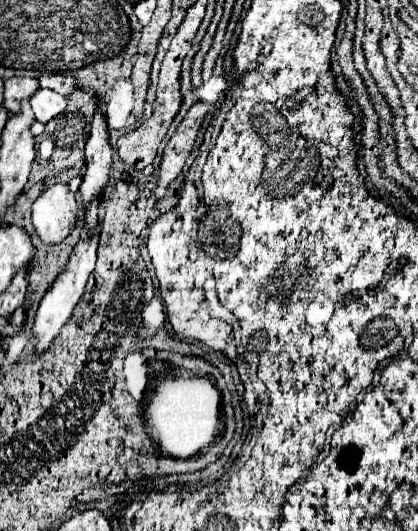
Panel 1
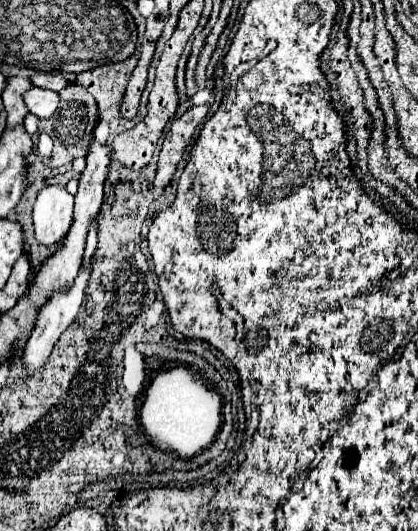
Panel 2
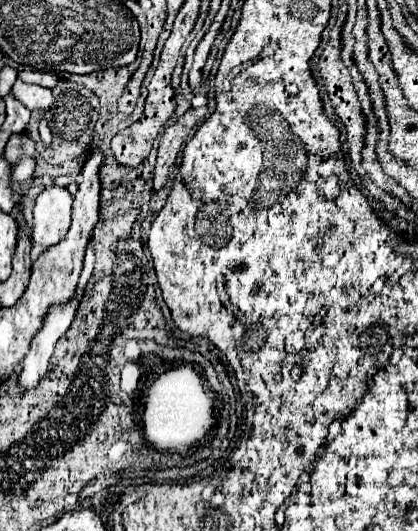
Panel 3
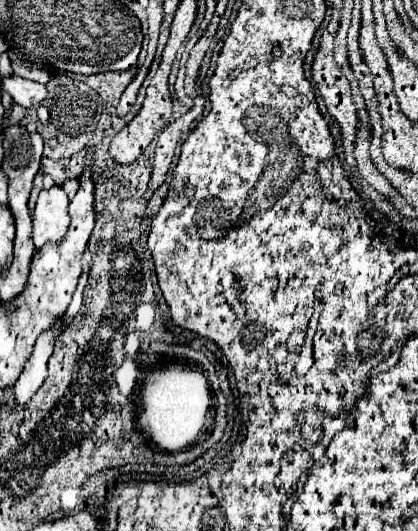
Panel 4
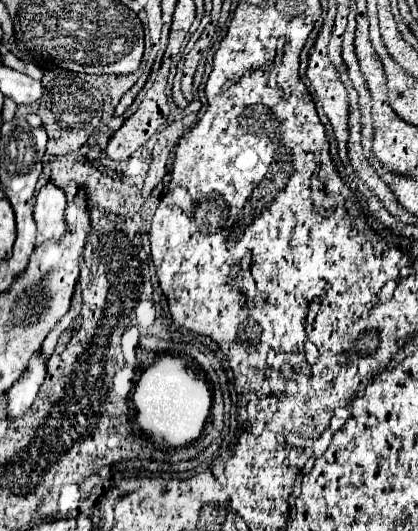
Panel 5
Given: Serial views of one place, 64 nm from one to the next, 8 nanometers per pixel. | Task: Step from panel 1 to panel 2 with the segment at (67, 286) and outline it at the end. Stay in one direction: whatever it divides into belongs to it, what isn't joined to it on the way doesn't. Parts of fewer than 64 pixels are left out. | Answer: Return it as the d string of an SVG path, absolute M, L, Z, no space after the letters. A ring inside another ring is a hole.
M80 268L80 274L76 276L72 288L66 290L66 292L54 294L54 296L48 300L48 304L40 310L36 330L32 332L32 336L30 336L30 340L28 340L26 348L24 348L24 356L22 356L22 362L24 362L26 370L28 370L28 376L32 376L32 374L36 374L36 370L42 370L42 368L44 368L44 364L46 364L46 360L48 360L52 348L54 348L54 344L56 344L58 338L60 338L60 334L74 322L74 318L76 318L76 314L78 314L78 308L80 308L80 304L82 304L82 298L84 298L84 288L86 288L88 276L90 276L90 272L86 272L84 268Z

